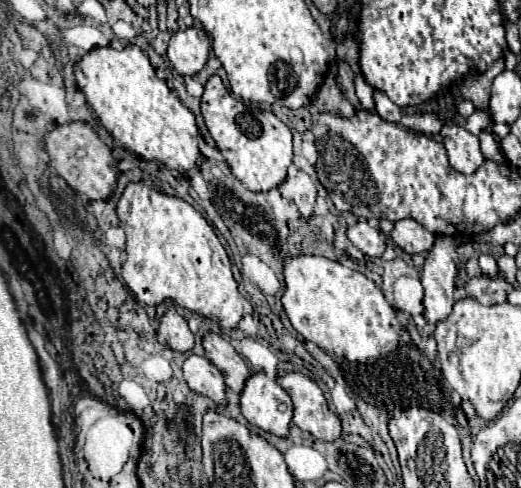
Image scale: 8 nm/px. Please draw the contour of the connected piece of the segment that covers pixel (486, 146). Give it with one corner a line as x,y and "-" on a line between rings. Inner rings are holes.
483,131
483,133
479,135
479,141
481,141
481,153
483,153
485,157
491,157
491,159
495,159
495,161
503,161
503,163
505,163
503,155
501,155
501,151
499,151
499,143
497,143
497,139
495,139
491,133

